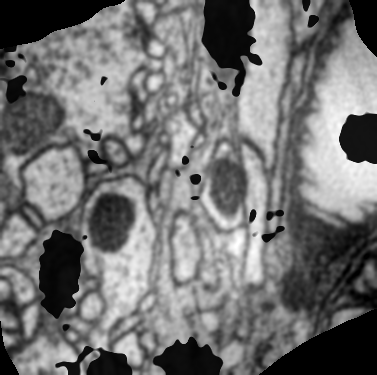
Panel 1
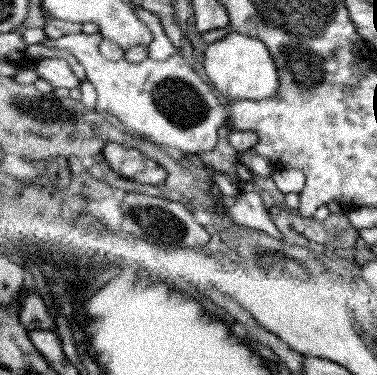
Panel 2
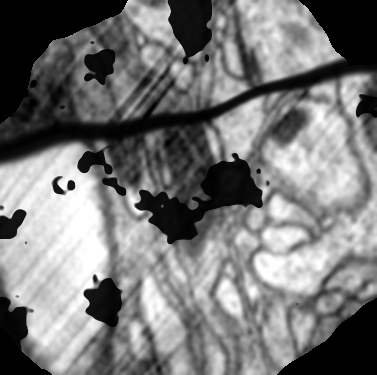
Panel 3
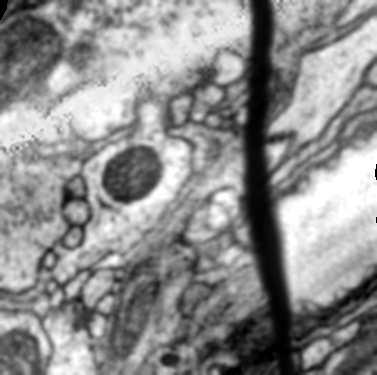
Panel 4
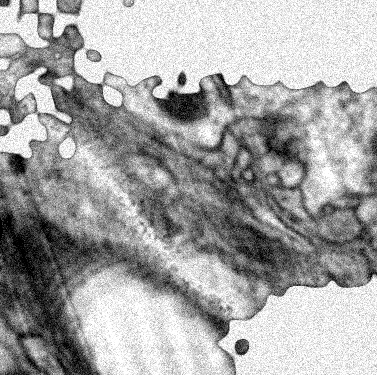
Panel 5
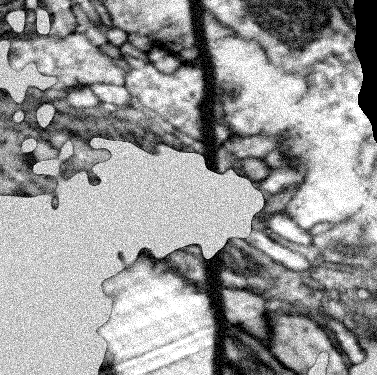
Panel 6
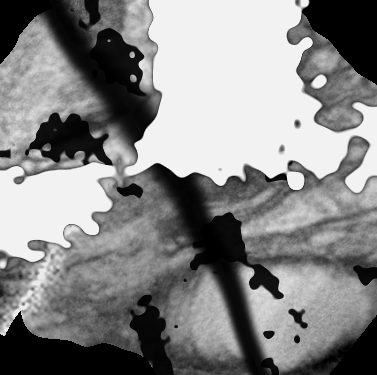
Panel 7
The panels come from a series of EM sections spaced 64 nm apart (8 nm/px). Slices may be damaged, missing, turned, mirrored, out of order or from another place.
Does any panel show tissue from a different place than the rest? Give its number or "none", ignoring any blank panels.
none

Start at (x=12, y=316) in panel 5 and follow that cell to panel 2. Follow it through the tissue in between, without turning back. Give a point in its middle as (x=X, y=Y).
(x=35, y=315)

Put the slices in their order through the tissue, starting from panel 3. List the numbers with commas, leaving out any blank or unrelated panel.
3, 7, 6, 5, 4, 2, 1

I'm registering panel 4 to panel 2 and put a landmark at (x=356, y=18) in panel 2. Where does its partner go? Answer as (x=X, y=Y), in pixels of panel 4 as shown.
(x=40, y=0)

